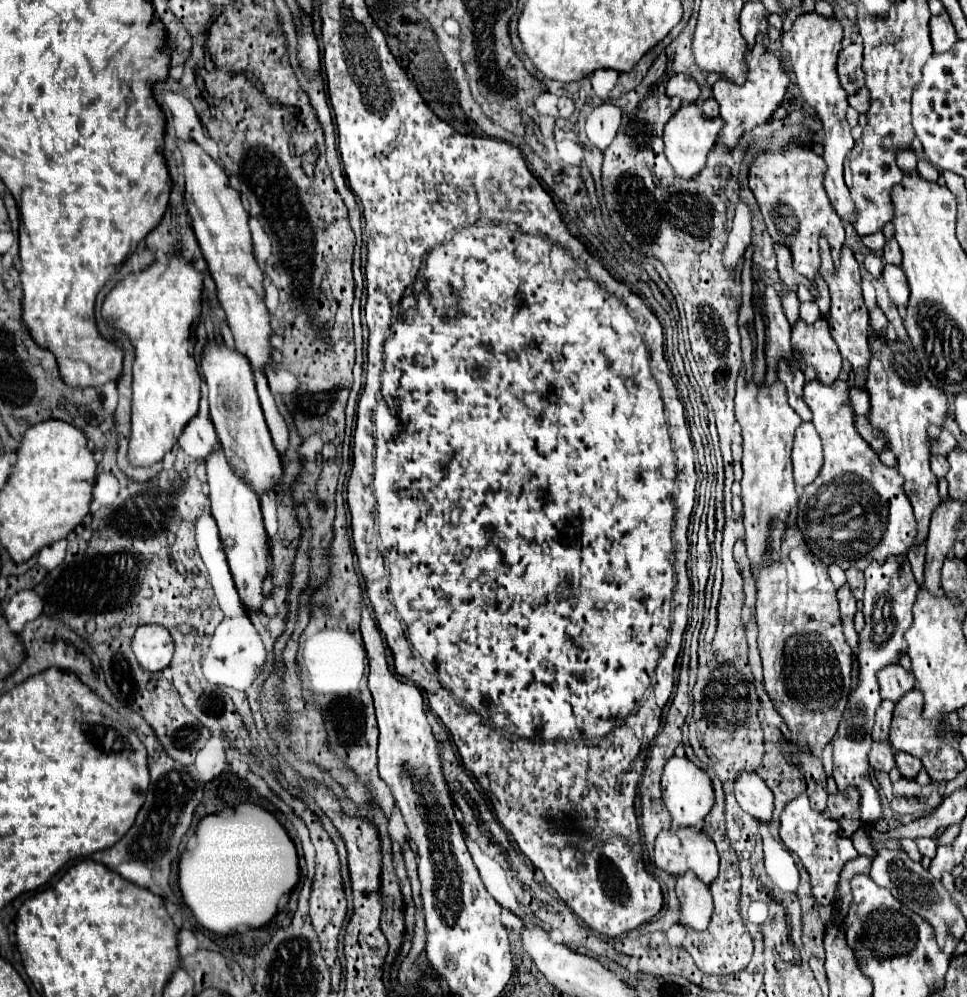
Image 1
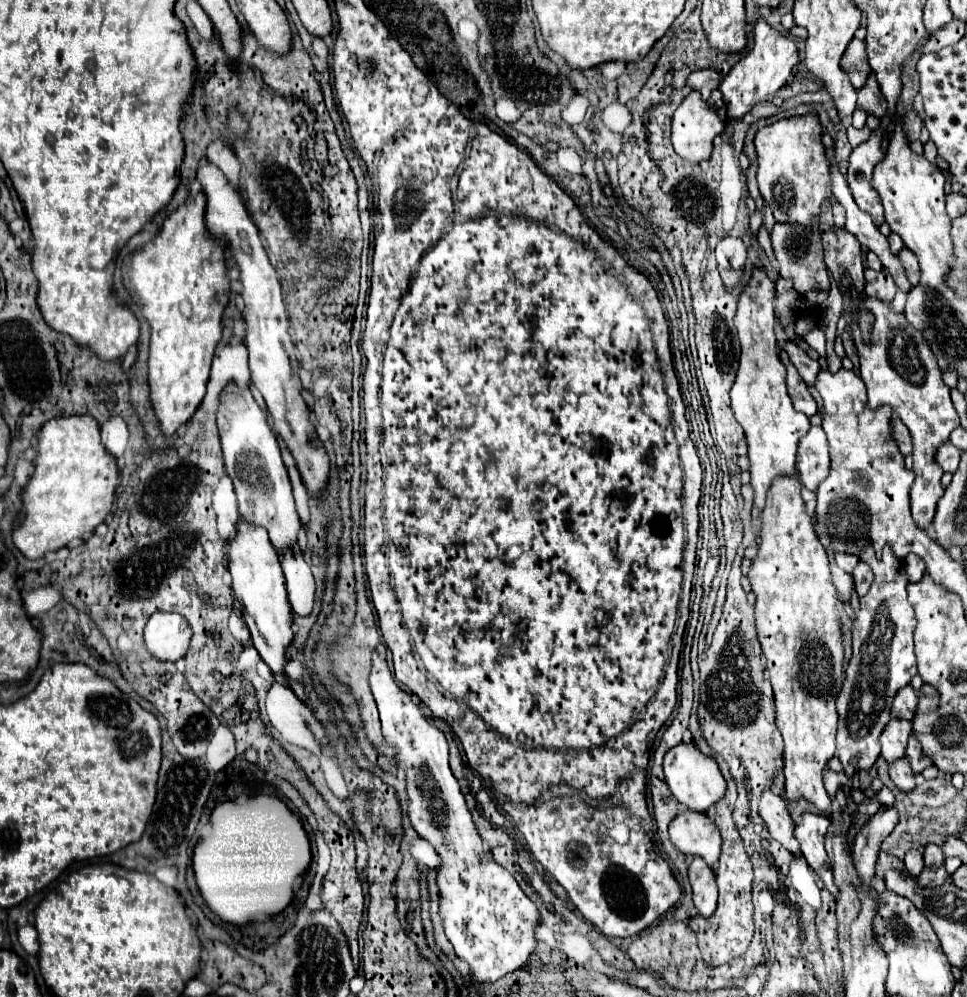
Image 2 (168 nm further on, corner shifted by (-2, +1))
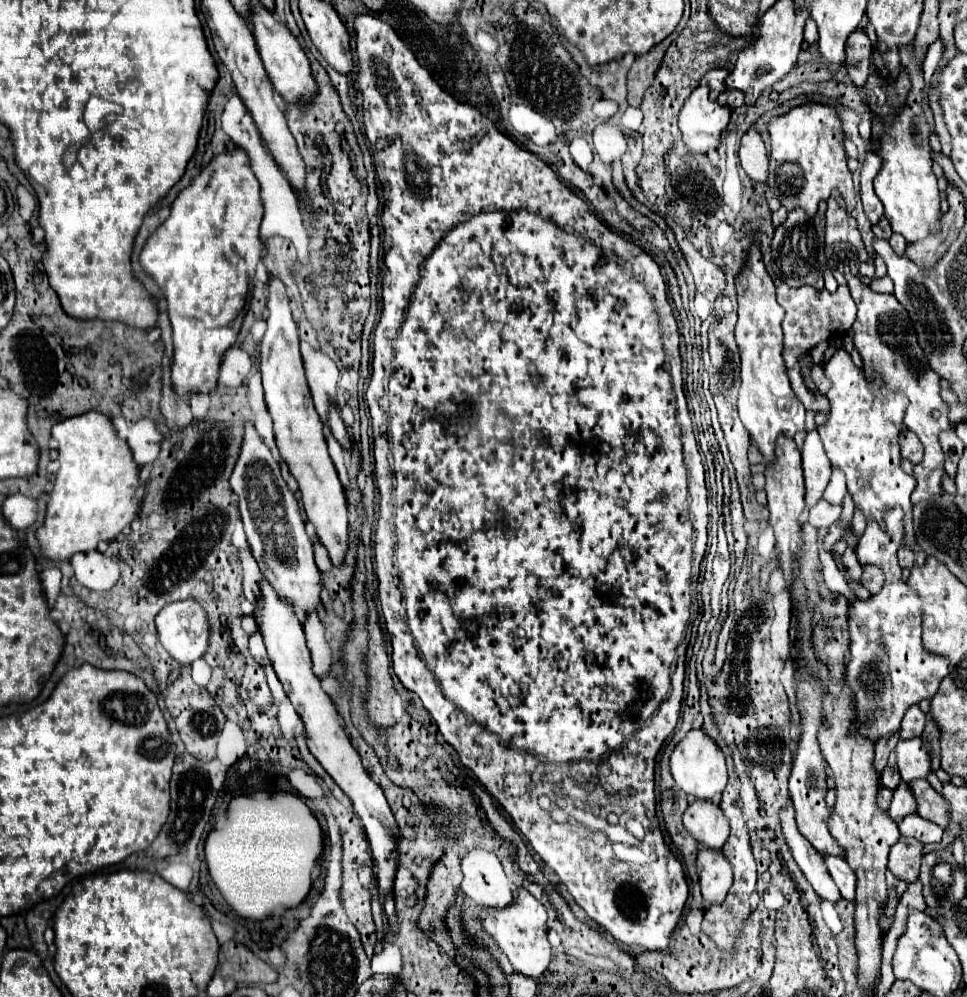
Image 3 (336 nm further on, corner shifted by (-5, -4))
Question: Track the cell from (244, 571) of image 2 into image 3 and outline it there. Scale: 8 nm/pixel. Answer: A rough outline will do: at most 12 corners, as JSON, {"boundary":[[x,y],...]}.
{"boundary":[[262,579],[258,631],[310,753],[350,797],[392,891],[398,825],[310,667],[298,615]]}

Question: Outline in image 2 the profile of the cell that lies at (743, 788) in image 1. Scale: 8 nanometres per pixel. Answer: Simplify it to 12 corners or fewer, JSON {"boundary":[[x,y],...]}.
{"boundary":[[765,790],[759,814],[793,856],[801,856],[787,802]]}

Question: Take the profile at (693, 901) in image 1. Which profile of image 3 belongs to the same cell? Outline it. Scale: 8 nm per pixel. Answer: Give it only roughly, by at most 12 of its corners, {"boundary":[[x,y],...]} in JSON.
{"boundary":[[698,851],[704,909],[720,905],[732,885],[724,855]]}

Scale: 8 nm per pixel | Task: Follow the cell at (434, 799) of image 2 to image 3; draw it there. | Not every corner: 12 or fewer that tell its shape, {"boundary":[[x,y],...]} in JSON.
{"boundary":[[526,889],[478,917],[516,973],[550,963],[546,909]]}

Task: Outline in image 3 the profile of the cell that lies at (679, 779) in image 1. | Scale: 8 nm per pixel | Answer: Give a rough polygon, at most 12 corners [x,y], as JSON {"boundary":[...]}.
{"boundary":[[702,729],[670,755],[676,785],[692,799],[722,795],[724,755]]}

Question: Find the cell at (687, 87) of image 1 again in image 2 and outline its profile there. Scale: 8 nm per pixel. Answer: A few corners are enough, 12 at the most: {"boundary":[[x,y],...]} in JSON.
{"boundary":[[697,70],[687,80],[703,100],[719,86],[715,70]]}

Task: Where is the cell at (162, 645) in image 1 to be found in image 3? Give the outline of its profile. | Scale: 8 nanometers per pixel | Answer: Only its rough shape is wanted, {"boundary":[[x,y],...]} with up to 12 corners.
{"boundary":[[194,599],[156,615],[160,645],[178,663],[208,647],[206,613]]}

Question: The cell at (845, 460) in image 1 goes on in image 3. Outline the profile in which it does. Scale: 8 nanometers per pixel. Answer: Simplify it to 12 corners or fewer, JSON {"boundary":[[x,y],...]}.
{"boundary":[[844,349],[824,365],[830,419],[818,427],[866,521],[904,509],[898,435],[906,397],[866,385]]}

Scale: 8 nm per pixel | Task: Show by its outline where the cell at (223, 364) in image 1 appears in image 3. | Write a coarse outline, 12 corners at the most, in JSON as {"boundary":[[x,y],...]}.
{"boundary":[[244,423],[230,477],[262,575],[304,617],[320,571],[296,495]]}

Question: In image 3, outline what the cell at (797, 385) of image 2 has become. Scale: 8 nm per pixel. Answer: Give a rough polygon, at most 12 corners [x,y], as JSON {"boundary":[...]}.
{"boundary":[[778,285],[790,385],[806,409],[828,411],[800,375],[798,357],[848,331],[848,285],[832,295]]}

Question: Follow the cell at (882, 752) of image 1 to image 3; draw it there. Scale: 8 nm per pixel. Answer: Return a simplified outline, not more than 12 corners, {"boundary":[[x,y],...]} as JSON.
{"boundary":[[926,779],[908,785],[916,797],[918,815],[946,829],[946,801]]}

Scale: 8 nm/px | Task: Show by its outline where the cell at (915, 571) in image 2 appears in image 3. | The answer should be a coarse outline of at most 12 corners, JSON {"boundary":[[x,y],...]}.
{"boundary":[[904,547],[898,551],[898,561],[906,569],[918,565],[916,553]]}

